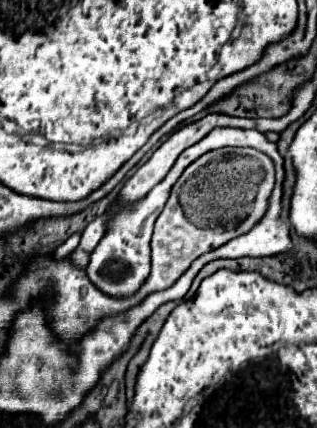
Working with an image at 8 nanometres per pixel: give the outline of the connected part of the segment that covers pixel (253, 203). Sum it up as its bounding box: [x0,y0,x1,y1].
[136,147,274,297]

